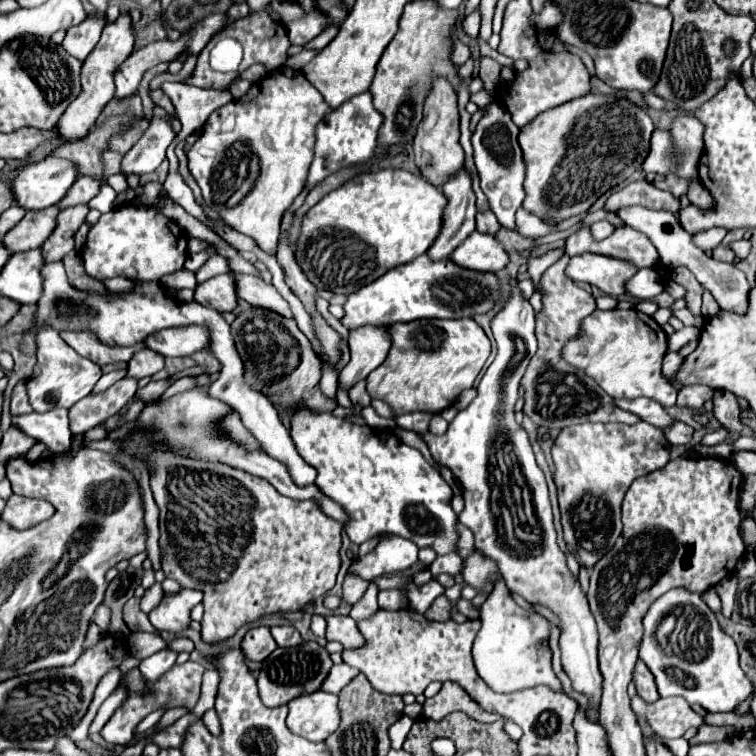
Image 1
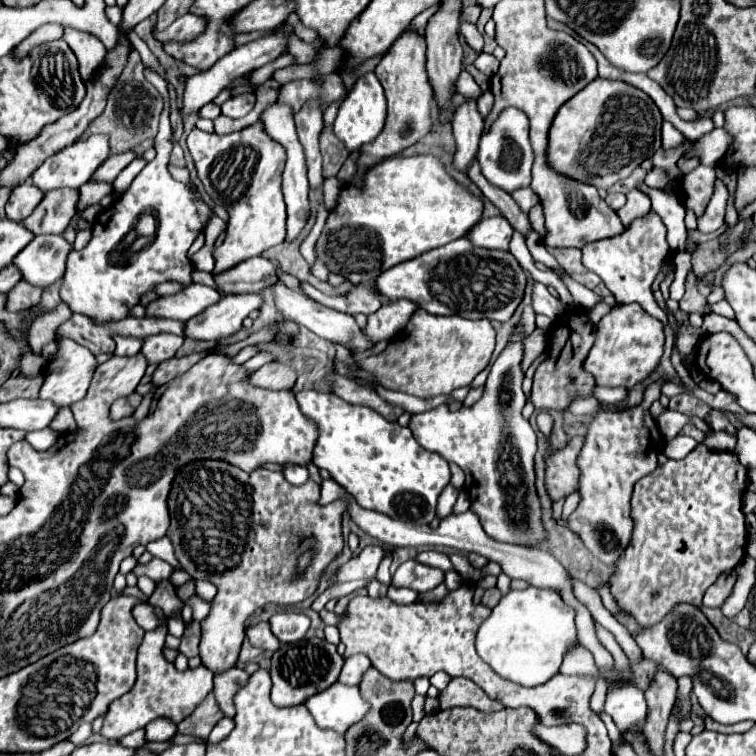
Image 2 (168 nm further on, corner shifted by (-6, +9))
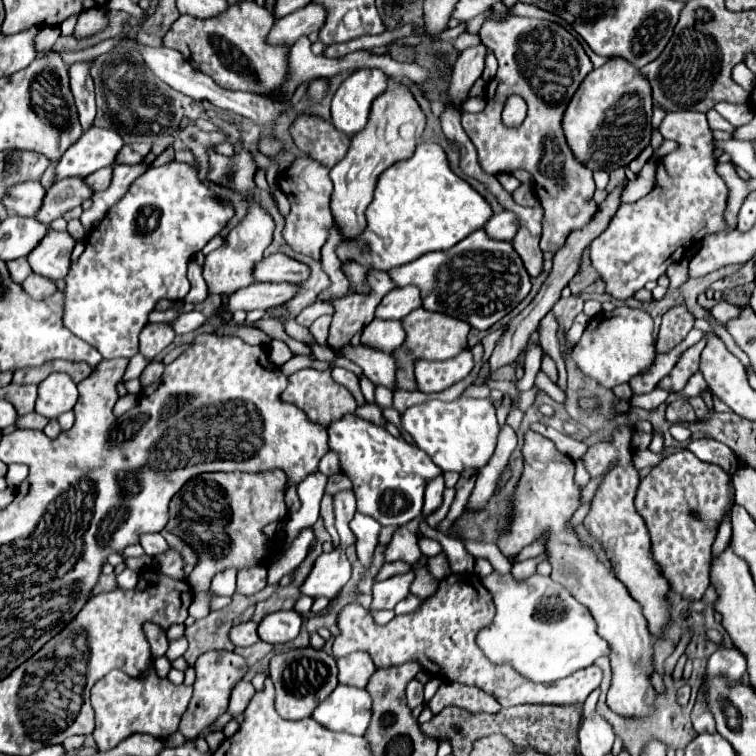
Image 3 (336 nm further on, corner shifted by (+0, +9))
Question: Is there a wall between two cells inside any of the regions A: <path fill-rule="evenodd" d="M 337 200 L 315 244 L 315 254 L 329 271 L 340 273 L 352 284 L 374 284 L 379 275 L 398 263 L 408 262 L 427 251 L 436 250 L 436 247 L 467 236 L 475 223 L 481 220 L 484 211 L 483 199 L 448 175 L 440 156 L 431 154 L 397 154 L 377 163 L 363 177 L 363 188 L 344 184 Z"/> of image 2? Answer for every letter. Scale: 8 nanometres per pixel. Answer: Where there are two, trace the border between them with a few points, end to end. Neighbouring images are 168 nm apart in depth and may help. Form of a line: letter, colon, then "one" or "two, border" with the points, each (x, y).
A: one

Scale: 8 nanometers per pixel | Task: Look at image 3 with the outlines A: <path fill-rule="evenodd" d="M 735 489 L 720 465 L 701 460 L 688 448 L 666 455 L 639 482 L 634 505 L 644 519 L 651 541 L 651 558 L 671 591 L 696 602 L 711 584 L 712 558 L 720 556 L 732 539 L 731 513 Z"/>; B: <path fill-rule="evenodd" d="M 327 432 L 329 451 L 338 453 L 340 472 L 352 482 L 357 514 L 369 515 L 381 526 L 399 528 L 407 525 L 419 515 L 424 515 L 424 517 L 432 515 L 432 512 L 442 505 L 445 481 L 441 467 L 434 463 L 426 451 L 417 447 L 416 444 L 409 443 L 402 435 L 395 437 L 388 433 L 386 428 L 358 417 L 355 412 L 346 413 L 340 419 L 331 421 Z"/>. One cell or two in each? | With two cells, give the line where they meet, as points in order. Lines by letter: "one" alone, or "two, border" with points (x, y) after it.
A: two, border (730, 509), (723, 517), (712, 543), (711, 554), (714, 557)
B: two, border (441, 475), (432, 478), (425, 487), (421, 510), (423, 514)

